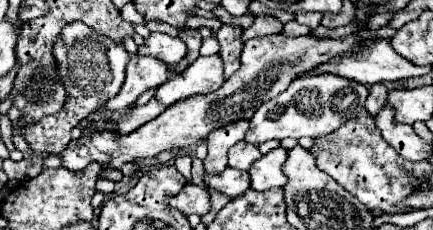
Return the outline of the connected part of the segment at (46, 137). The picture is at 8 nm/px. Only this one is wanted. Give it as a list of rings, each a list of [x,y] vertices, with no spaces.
[[[71,22],[61,30],[61,36],[53,44],[53,58],[69,96],[57,114],[43,116],[39,122],[31,122],[23,128],[23,138],[35,154],[59,154],[71,142],[71,130],[117,96],[125,80],[125,64],[129,62],[129,54],[119,42],[95,32],[83,22]]]

